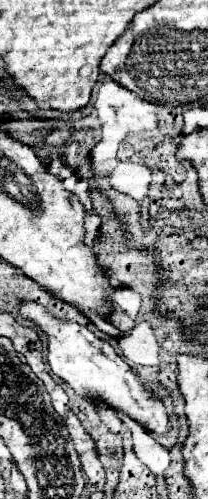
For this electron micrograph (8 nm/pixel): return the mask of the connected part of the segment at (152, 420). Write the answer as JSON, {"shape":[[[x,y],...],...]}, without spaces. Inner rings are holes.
{"shape":[[[19,300],[19,314],[47,334],[49,366],[53,374],[63,378],[77,394],[85,396],[87,400],[91,400],[93,396],[103,400],[115,410],[137,420],[141,426],[149,428],[151,434],[167,434],[171,430],[169,416],[161,398],[153,396],[145,388],[141,378],[127,366],[127,362],[113,350],[109,342],[99,340],[93,332],[89,332],[85,326],[79,326],[77,322],[55,318],[47,312],[45,306],[31,300]]]}

